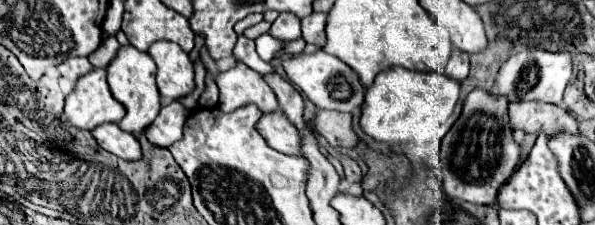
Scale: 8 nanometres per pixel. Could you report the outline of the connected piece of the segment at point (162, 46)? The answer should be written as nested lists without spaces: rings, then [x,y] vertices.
[[[156,41],[148,53],[158,65],[158,91],[164,101],[178,101],[194,91],[194,65],[176,43]]]

